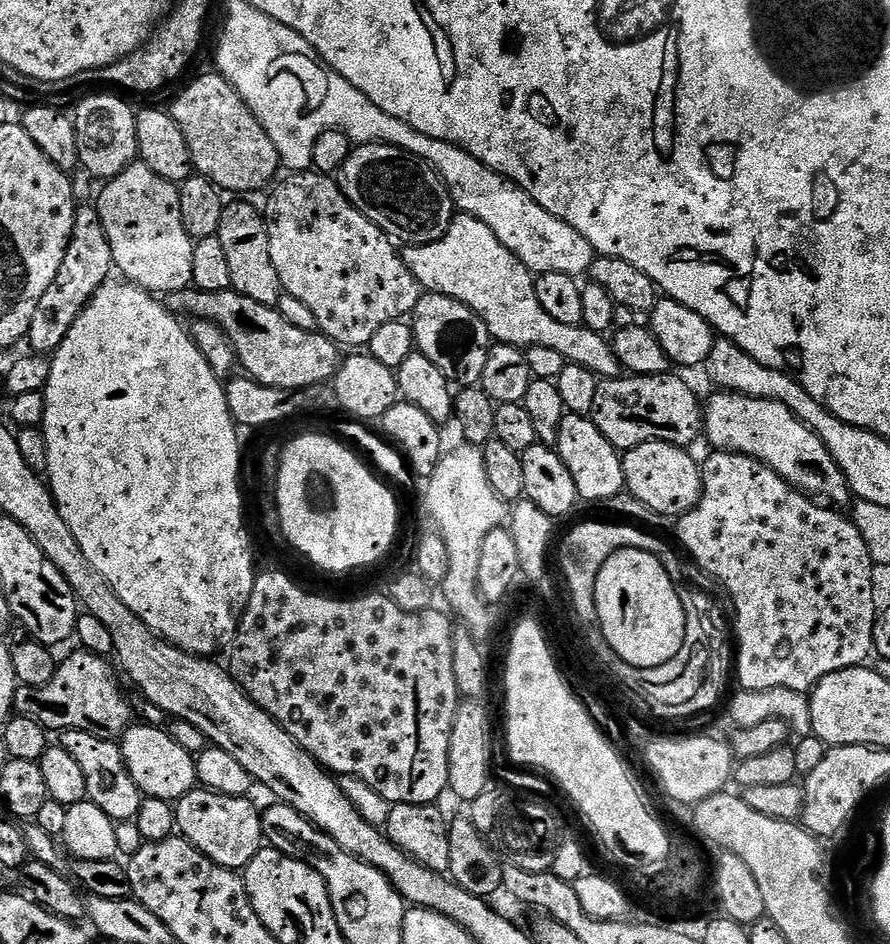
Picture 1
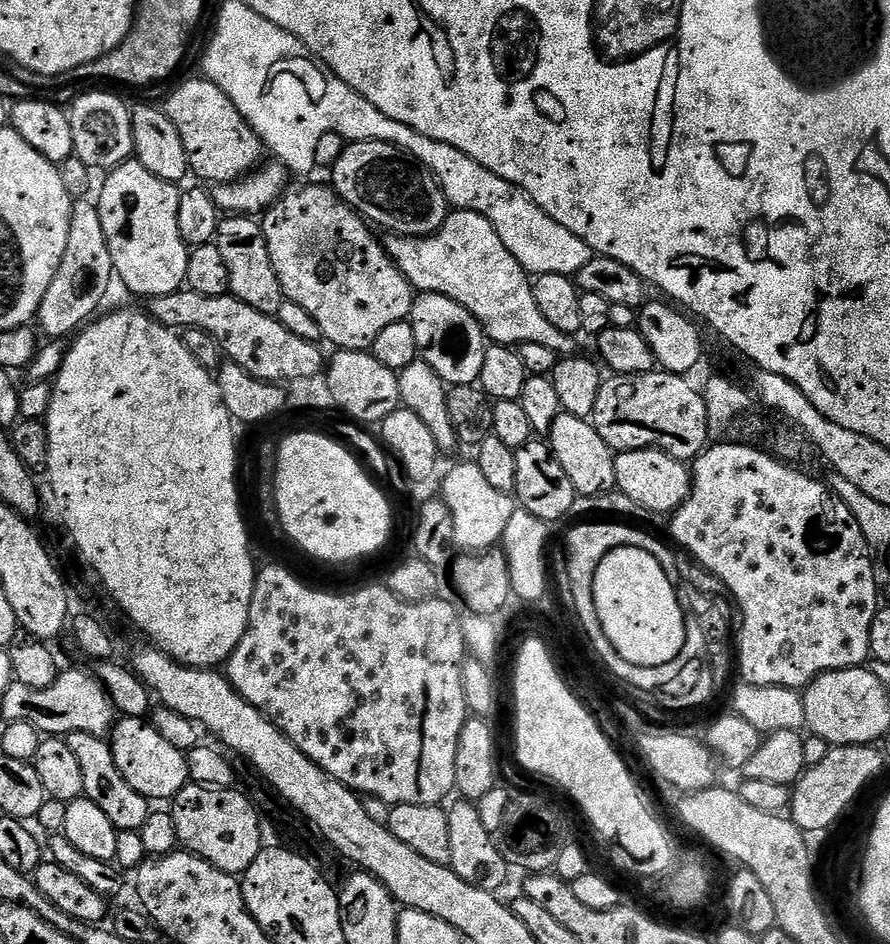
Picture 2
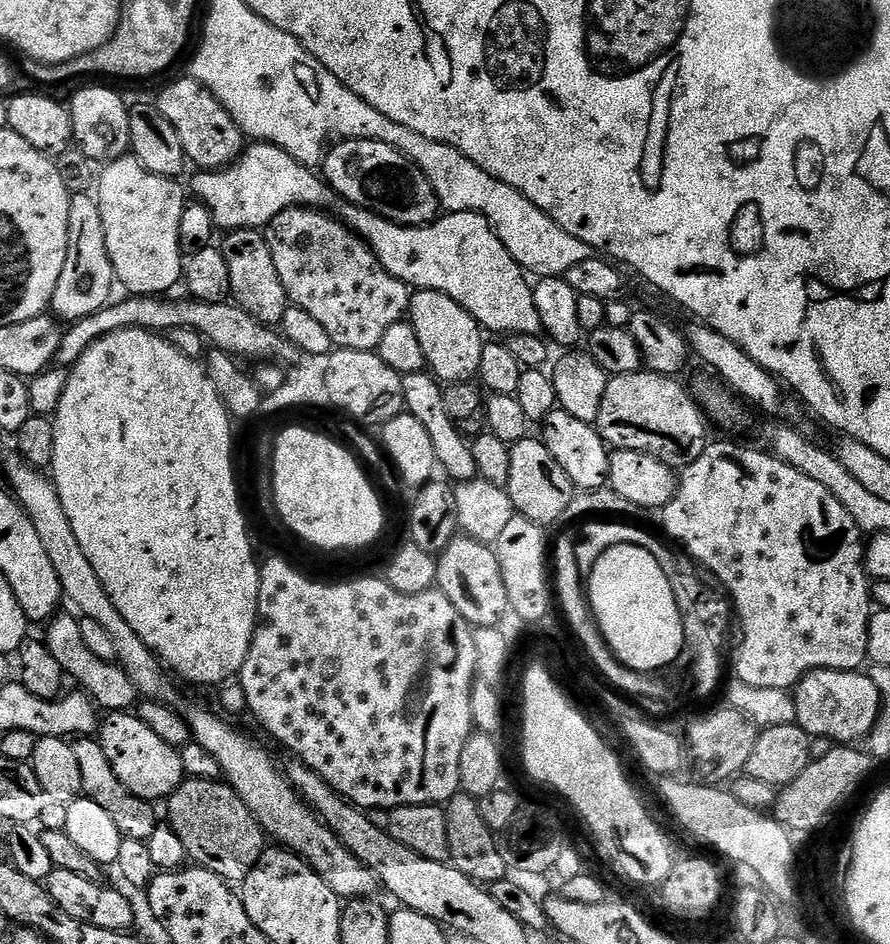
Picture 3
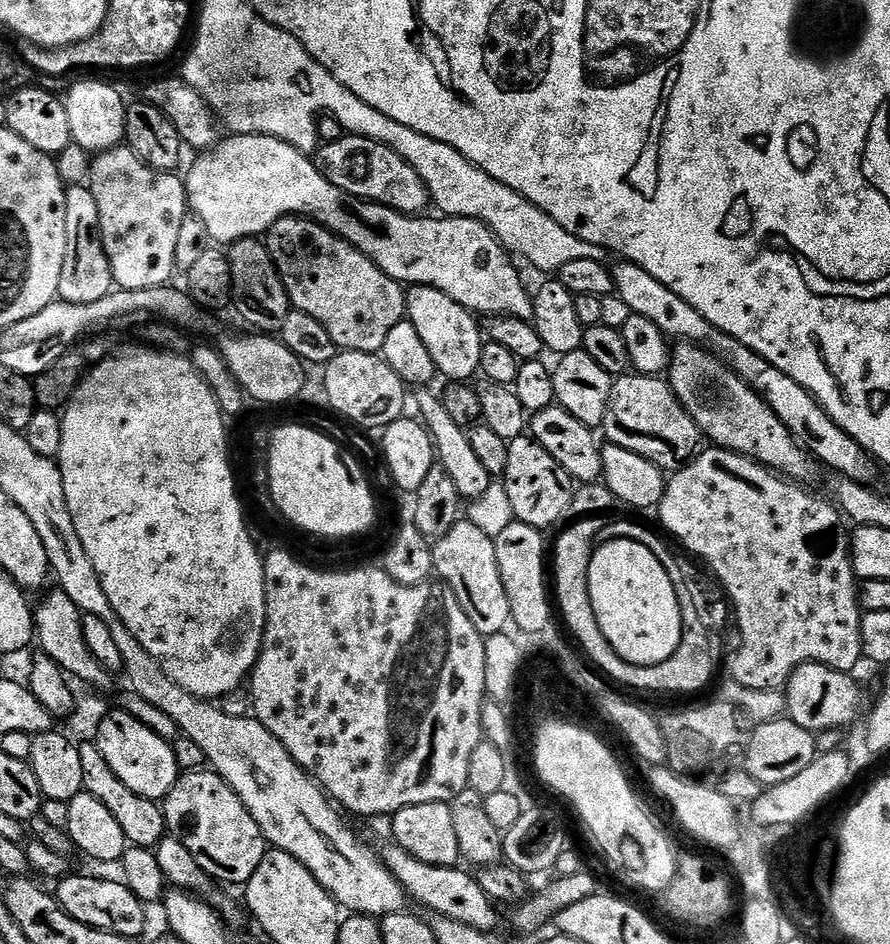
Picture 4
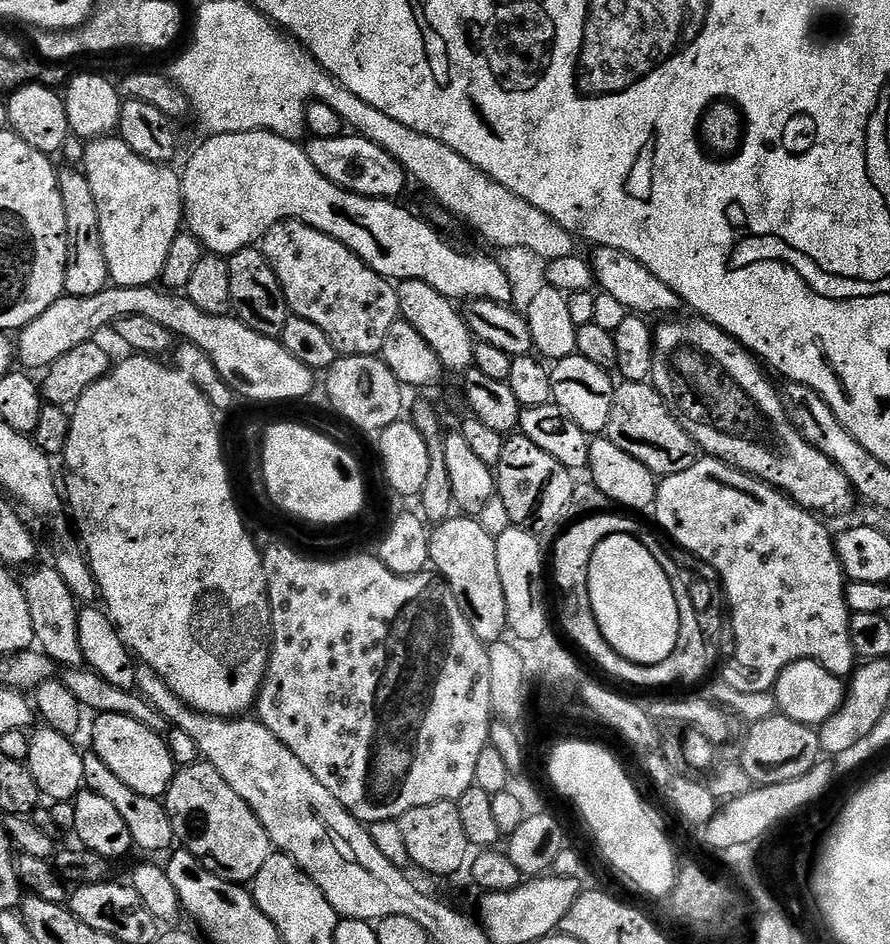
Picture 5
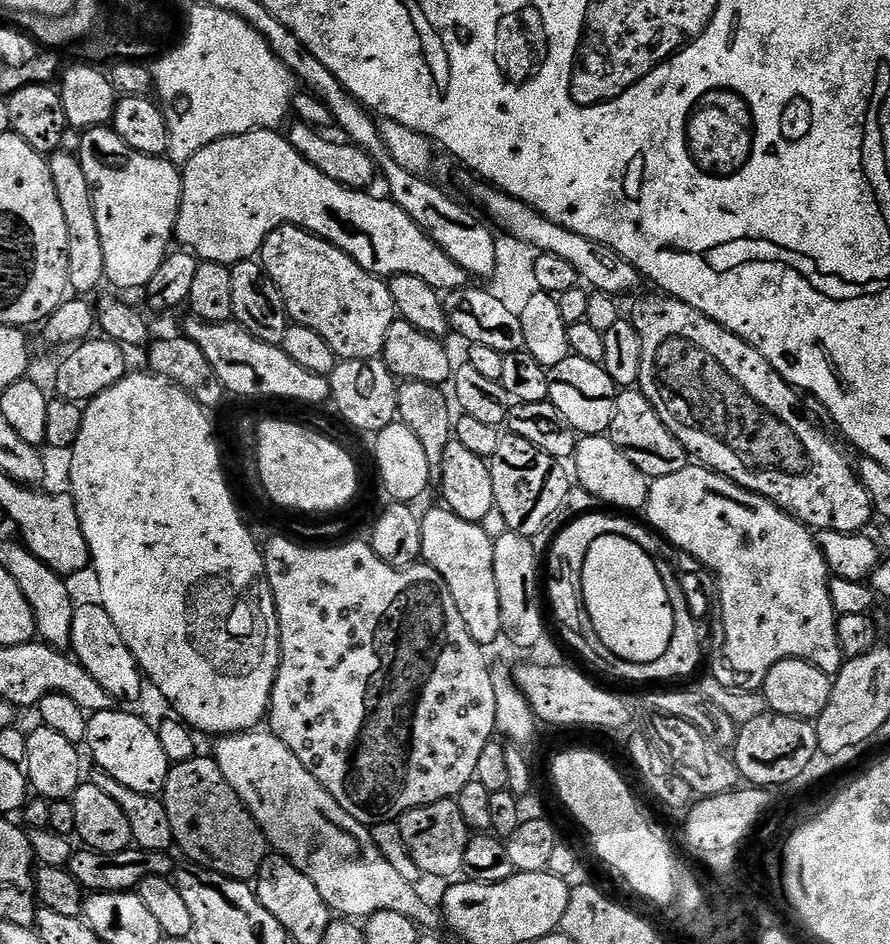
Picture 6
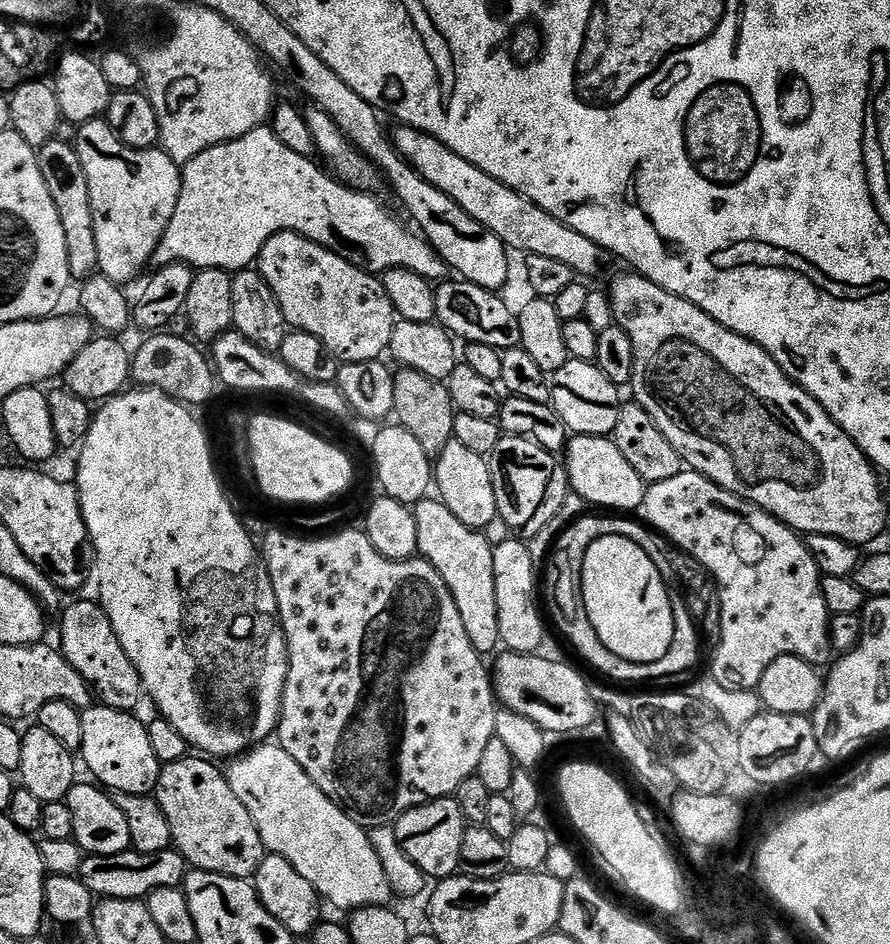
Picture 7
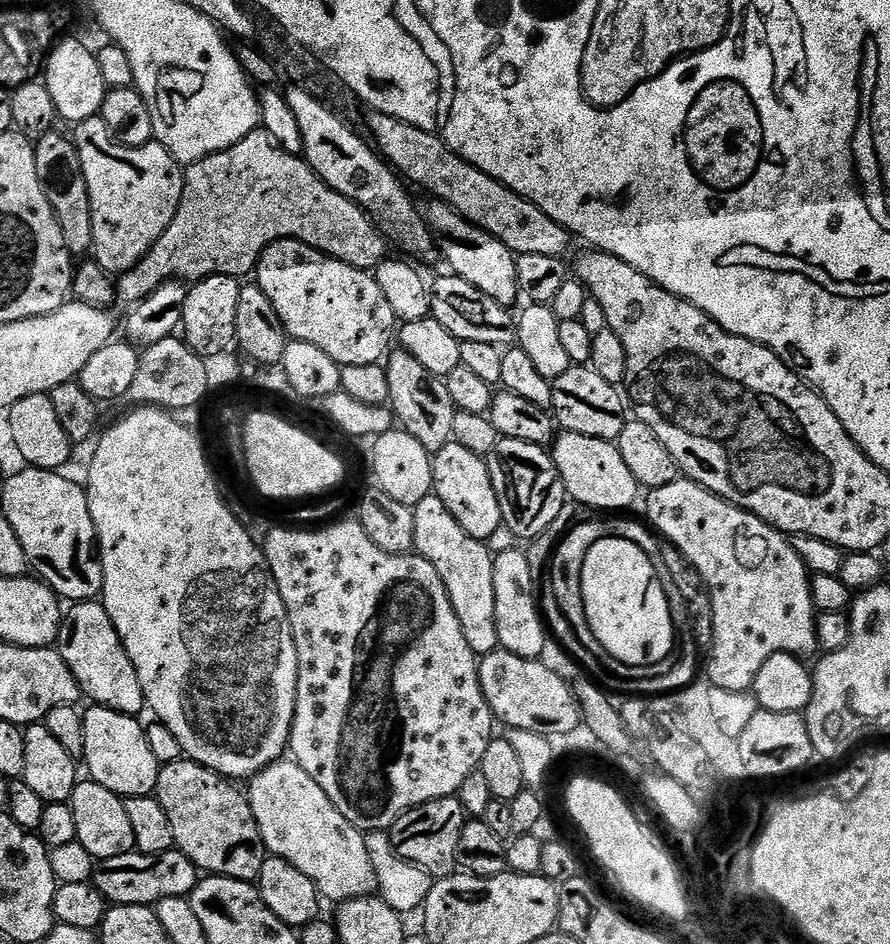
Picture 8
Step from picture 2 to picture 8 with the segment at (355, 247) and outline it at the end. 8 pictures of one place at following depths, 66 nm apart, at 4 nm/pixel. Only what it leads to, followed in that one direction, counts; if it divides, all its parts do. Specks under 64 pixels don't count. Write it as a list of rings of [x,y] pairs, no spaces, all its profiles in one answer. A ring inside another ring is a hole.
[[[279,240],[260,256],[254,282],[278,310],[289,337],[326,350],[336,364],[370,366],[389,355],[398,321],[371,271],[325,256],[301,240]]]

